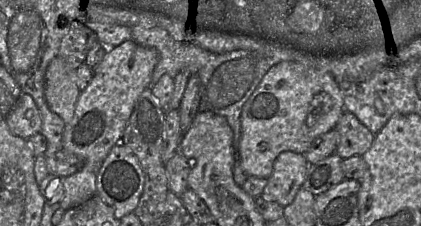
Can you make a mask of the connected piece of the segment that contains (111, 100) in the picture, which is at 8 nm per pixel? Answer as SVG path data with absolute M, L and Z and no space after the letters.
M127 40L106 52L103 60L94 70L92 80L87 88L81 92L74 116L65 125L62 135L62 149L76 155L82 162L82 168L79 171L61 178L63 198L60 201L60 207L62 209L67 210L81 205L97 193L97 174L110 150L121 142L125 128L141 93L146 89L151 89L152 74L157 62L158 53L156 50L143 47L132 40Z

